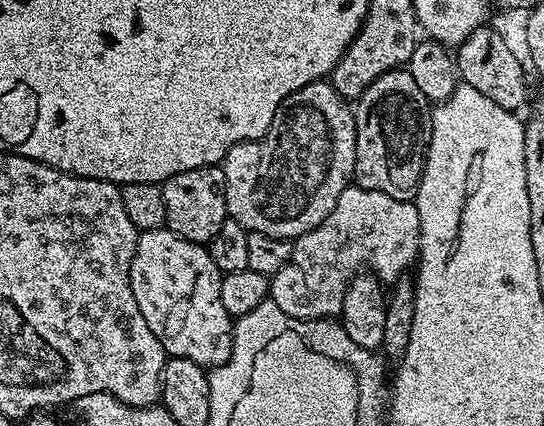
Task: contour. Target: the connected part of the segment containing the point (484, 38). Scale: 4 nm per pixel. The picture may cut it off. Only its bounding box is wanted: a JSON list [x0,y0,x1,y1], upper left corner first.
[456,25,526,111]

